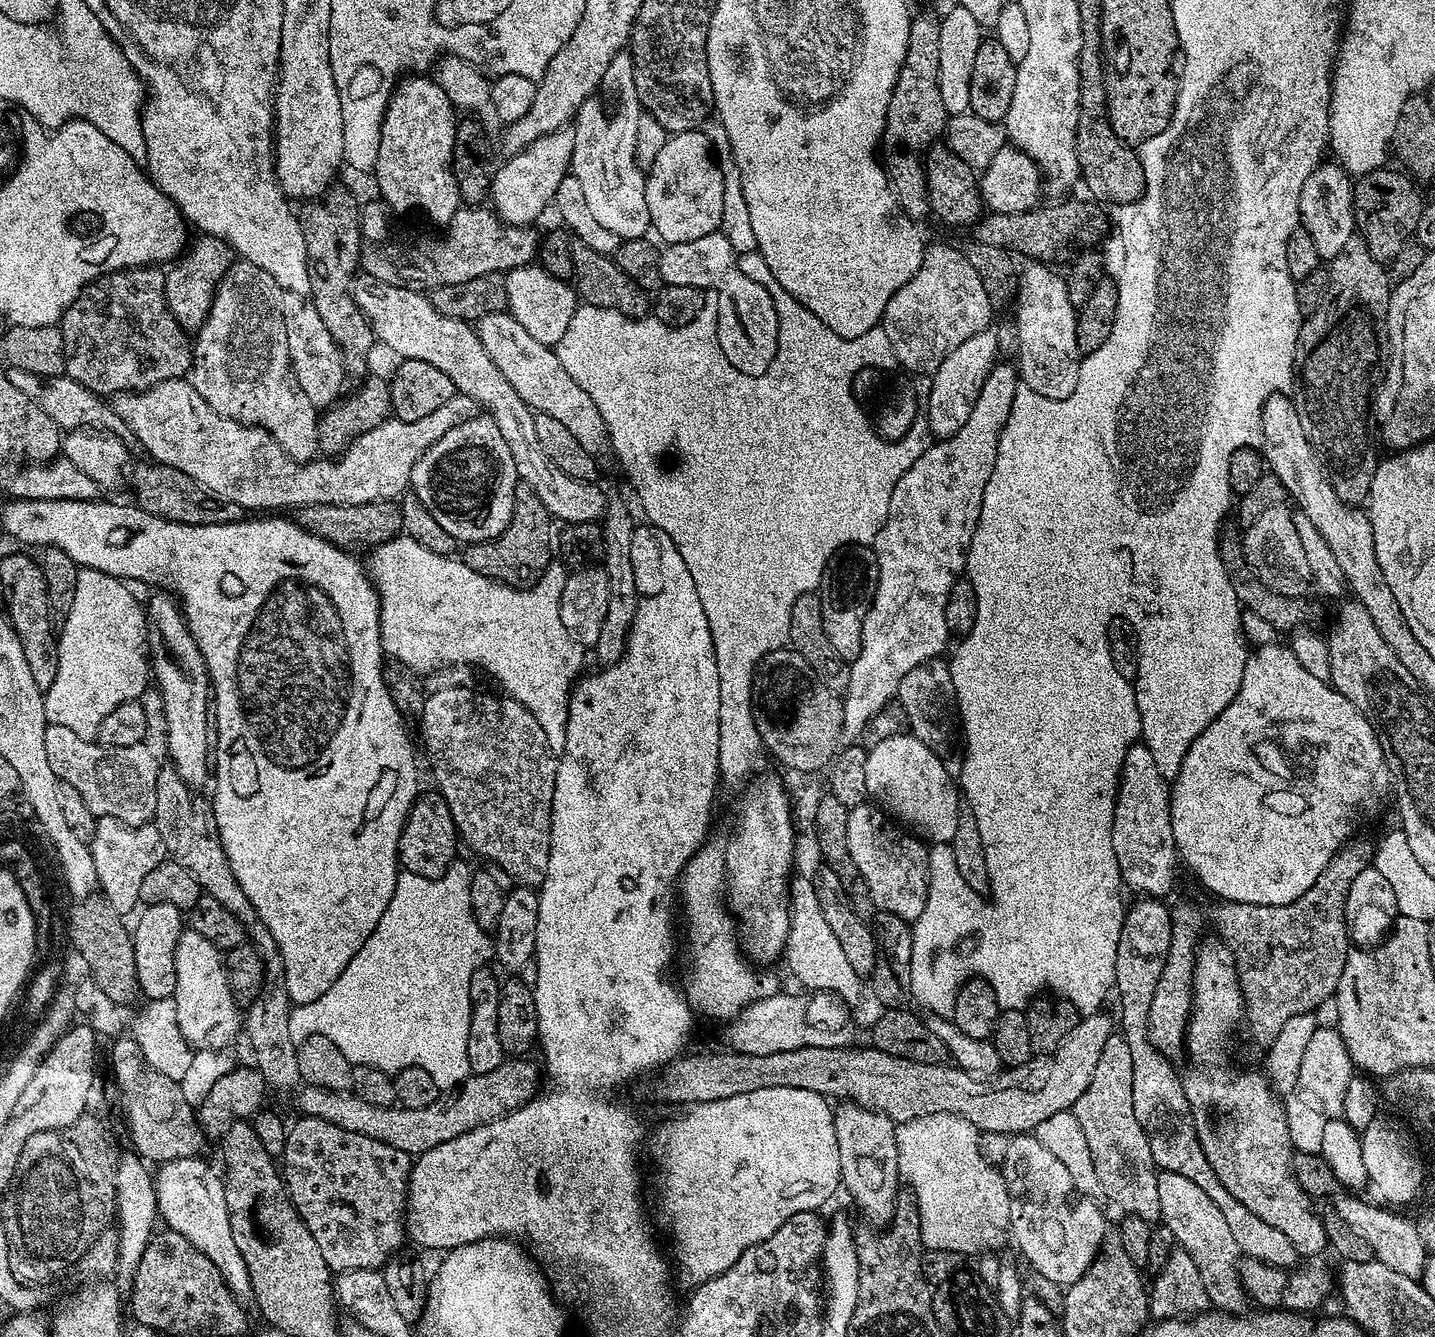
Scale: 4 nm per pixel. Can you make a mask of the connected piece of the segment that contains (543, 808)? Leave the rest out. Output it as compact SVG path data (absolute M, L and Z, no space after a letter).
M440 688L437 692L429 691L425 698L425 709L418 719L420 736L424 739L424 748L428 751L428 760L432 763L432 776L436 779L435 787L446 798L450 806L450 814L454 814L456 830L461 841L464 840L480 856L489 860L489 865L506 870L506 874L520 886L539 886L546 878L546 866L550 866L550 830L552 829L552 799L556 785L557 753L552 751L550 742L546 742L546 733L542 726L522 706L522 702L512 699L507 694L495 696L492 692L475 692L472 688Z

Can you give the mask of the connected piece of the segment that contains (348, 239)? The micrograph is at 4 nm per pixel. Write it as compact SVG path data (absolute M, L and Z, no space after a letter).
M333 186L323 196L311 201L302 212L300 225L306 238L306 254L310 270L310 299L318 310L326 330L344 355L344 370L349 377L360 378L369 371L368 351L374 345L372 328L353 296L353 285L362 264L360 239L361 201L352 197L348 188Z

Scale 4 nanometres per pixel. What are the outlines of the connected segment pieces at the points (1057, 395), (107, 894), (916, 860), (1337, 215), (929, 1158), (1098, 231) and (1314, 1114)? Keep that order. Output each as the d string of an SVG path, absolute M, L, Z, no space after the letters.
M1028 262L1028 265L1023 265L1022 271L1018 276L1018 299L1015 301L1014 309L1016 308L1016 340L1020 343L1020 364L1018 363L1018 376L1023 382L1023 385L1042 394L1051 400L1065 400L1070 398L1070 394L1074 394L1074 386L1078 386L1078 374L1082 370L1082 353L1078 346L1078 334L1076 333L1076 317L1078 315L1077 305L1070 302L1070 294L1068 293L1068 281L1063 275L1055 276L1048 269L1049 265L1044 262Z
M109 815L97 819L89 848L94 858L99 891L103 899L120 914L140 904L143 881L168 856L162 834L158 833L155 823L129 826Z
M872 802L859 804L848 813L846 846L850 846L854 866L858 866L862 878L866 878L866 886L870 886L874 906L881 912L898 914L898 918L913 922L922 914L927 900L929 849L923 839L907 831L899 832L895 826L883 807Z
M1321 162L1304 180L1300 195L1300 224L1310 234L1321 261L1330 262L1350 242L1356 232L1356 219L1352 206L1353 181L1339 163Z
M938 1112L932 1116L914 1118L899 1125L896 1130L900 1175L916 1197L920 1208L920 1233L925 1249L950 1250L967 1254L984 1254L1000 1248L1010 1236L1010 1198L1006 1190L1003 1171L991 1168L980 1153L981 1133L966 1118L952 1112Z
M1068 200L1052 202L1049 208L1037 206L1031 212L1019 212L1018 214L998 214L988 212L981 215L974 225L974 239L986 246L998 246L1006 248L1013 254L1025 252L1028 258L1039 258L1041 261L1051 261L1051 256L1056 252L1064 252L1068 244L1075 240L1081 240L1084 246L1088 246L1091 240L1096 240L1107 228L1110 228L1110 220L1104 217L1105 209L1095 203L1083 204L1080 200Z
M1318 1026L1306 1050L1302 1053L1298 1082L1294 1082L1294 1090L1286 1093L1284 1100L1286 1126L1290 1126L1290 1138L1295 1151L1320 1153L1322 1133L1326 1130L1326 1122L1341 1119L1343 1098L1353 1075L1354 1065L1339 1031L1332 1026L1329 1028Z

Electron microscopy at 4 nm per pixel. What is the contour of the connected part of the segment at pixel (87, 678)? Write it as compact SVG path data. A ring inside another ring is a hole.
M80 568L78 590L74 590L74 606L66 625L68 636L58 640L58 674L44 692L44 713L49 724L67 726L78 738L96 740L102 718L127 700L140 700L144 687L150 684L150 652L146 647L146 608L136 601L129 585L118 576L93 568Z

